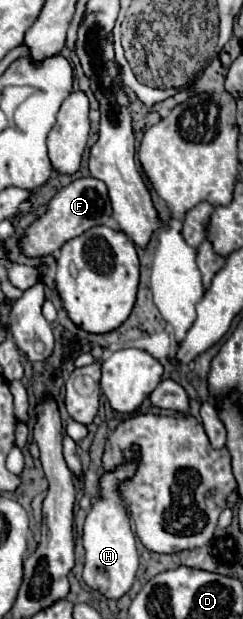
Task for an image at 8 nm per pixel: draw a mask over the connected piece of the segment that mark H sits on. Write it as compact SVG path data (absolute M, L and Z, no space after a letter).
M125 462L115 472L109 472L101 478L101 498L93 504L83 528L83 546L85 546L83 580L89 588L97 590L109 600L119 600L133 586L135 572L139 568L135 536L129 526L125 502L119 494L119 482L123 482L125 478L131 478L133 472L135 472L135 464Z

